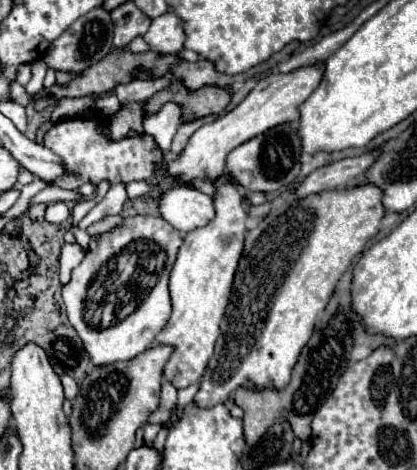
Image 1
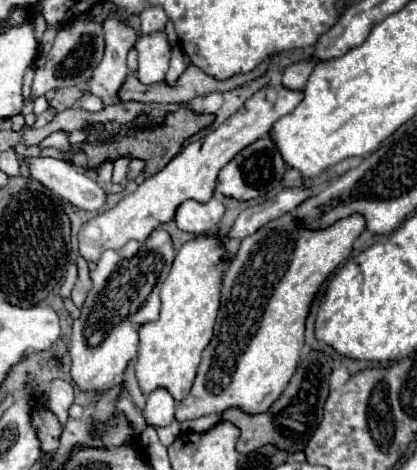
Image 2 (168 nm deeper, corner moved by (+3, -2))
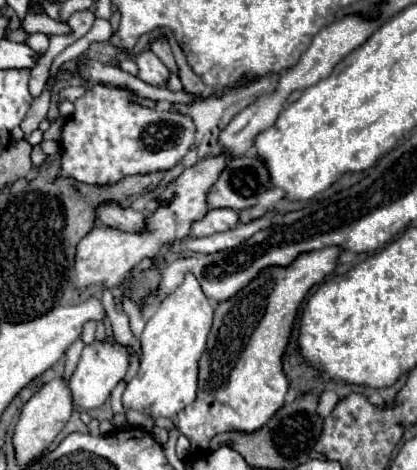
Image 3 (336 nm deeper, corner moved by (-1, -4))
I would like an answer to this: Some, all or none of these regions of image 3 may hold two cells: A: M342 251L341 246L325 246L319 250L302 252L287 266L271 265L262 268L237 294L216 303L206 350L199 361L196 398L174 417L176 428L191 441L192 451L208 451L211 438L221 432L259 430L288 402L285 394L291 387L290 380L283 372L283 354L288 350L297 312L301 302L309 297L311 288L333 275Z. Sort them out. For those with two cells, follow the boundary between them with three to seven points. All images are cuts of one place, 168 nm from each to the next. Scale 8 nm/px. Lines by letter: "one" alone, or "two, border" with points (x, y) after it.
A: one

